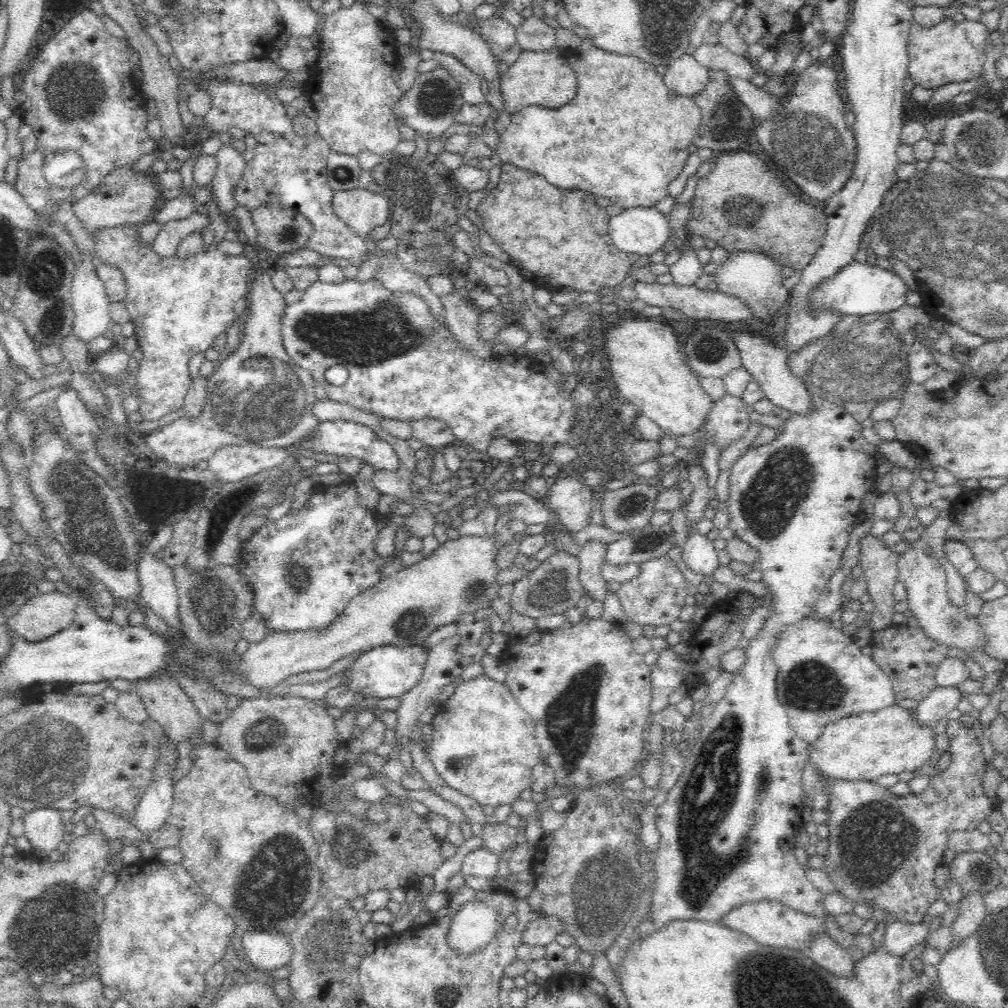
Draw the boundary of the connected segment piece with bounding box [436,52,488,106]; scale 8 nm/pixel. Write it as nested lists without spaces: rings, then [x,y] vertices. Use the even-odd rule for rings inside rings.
[[[436,52],[436,56],[442,54],[444,58],[440,60],[440,68],[444,68],[456,82],[460,88],[460,94],[464,98],[464,102],[468,106],[482,106],[488,104],[486,102],[486,94],[482,92],[482,84],[480,78],[476,78],[476,74],[472,74],[472,70],[468,70],[458,58],[444,54],[444,52]]]

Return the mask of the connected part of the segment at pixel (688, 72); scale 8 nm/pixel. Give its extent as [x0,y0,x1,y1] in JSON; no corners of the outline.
[664,56,710,98]

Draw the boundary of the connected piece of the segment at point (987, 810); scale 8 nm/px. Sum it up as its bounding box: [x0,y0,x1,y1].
[820,720,996,924]

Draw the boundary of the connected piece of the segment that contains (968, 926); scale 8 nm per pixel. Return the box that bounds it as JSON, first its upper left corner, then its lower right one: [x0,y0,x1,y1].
[952,892,988,948]

